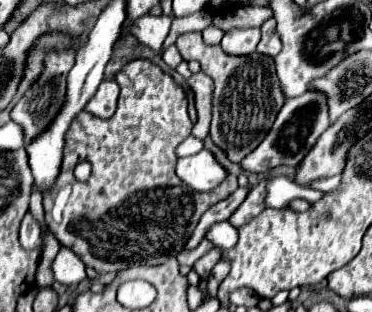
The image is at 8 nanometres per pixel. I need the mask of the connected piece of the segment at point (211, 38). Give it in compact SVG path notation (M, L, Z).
M210 24L202 34L204 34L204 42L206 44L220 44L220 40L224 36L224 32L218 26L214 26L214 24Z

